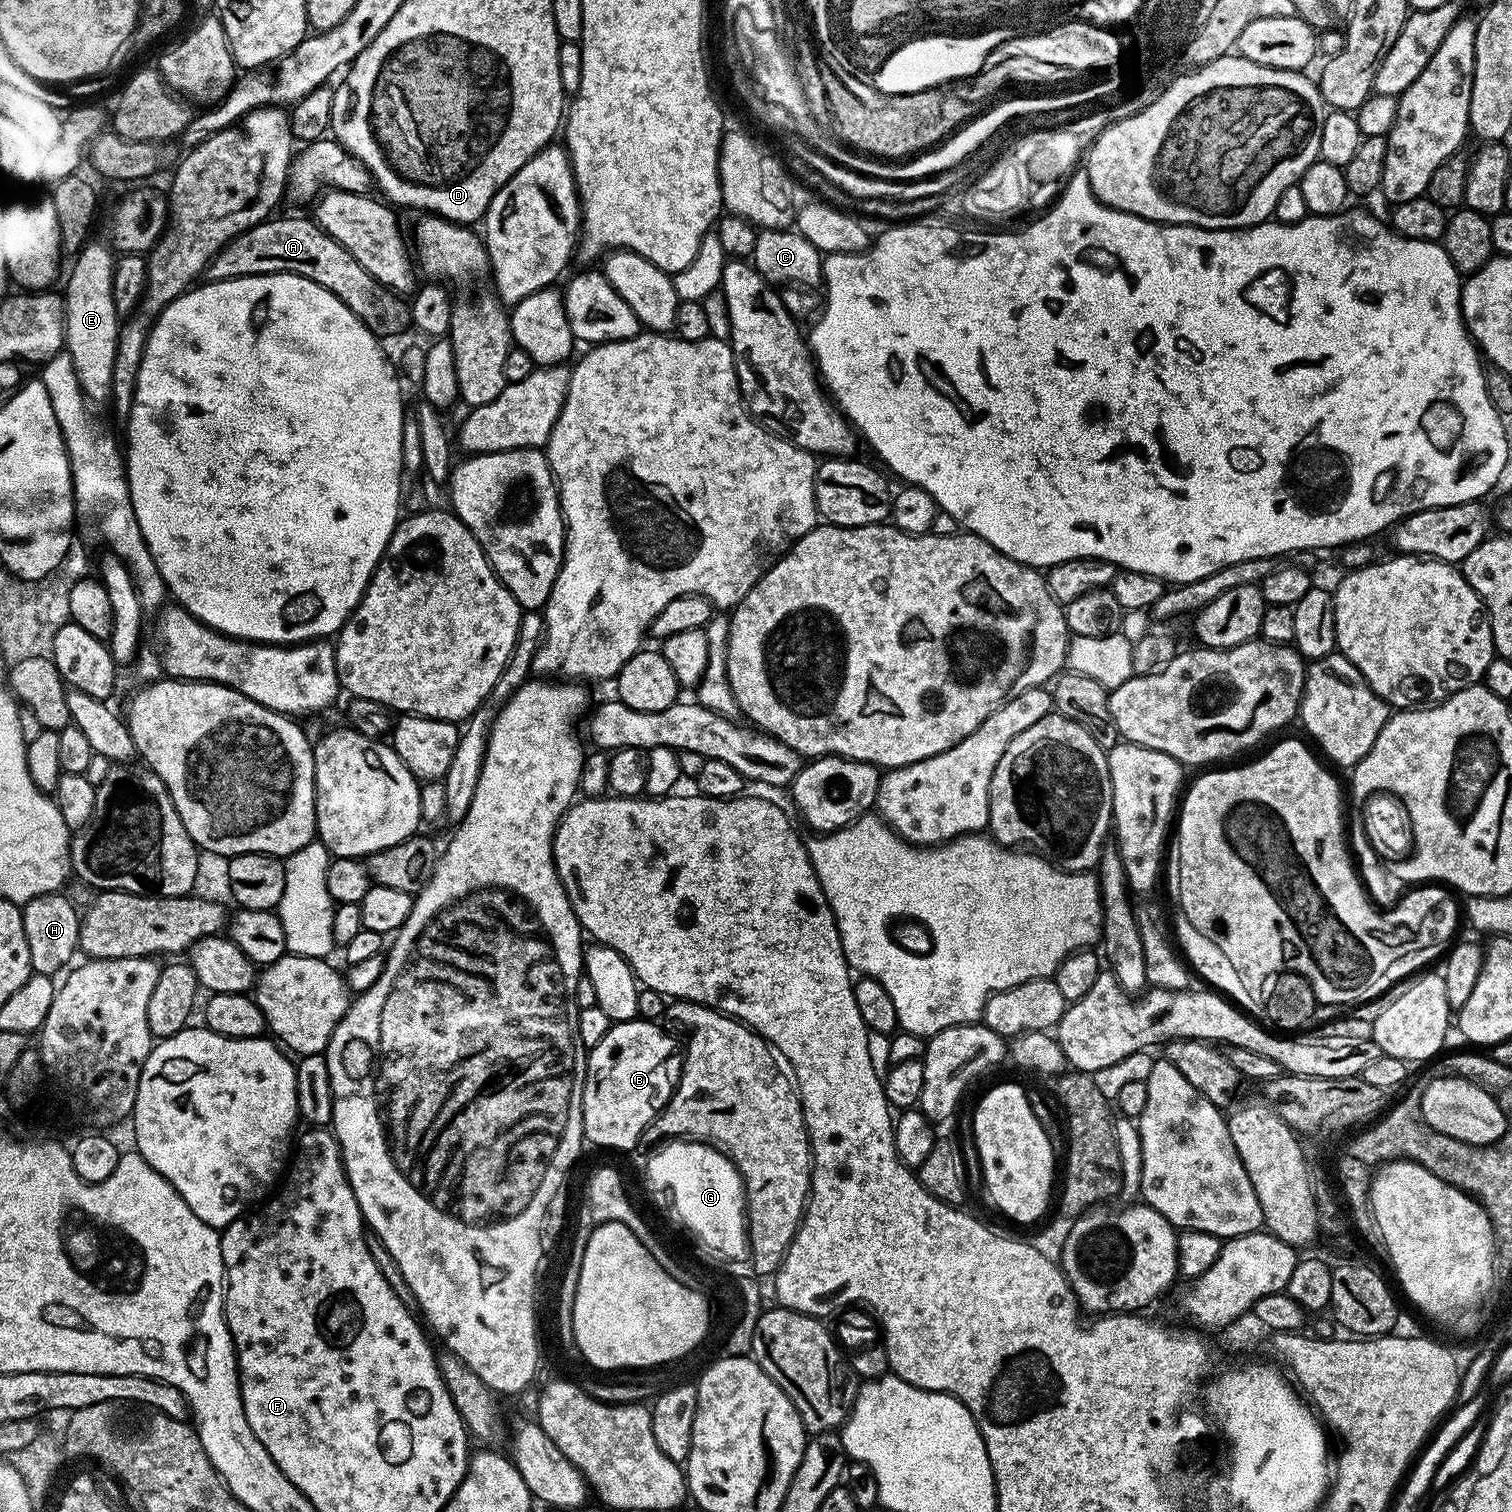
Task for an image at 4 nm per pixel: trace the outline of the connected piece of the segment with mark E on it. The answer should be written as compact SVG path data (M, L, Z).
M89 242L80 249L75 257L76 265L68 276L68 289L62 292L66 351L74 362L80 388L93 405L107 405L112 399L114 358L122 327L121 317L116 315L112 293L117 257L113 249L104 244Z

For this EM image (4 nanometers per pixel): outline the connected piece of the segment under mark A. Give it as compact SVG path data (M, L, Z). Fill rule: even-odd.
M284 216L281 220L269 218L262 224L255 224L253 228L248 228L240 236L233 238L222 251L212 259L206 273L209 281L230 280L234 276L269 276L279 272L289 272L298 274L302 278L310 278L310 282L318 282L330 294L334 294L344 305L354 313L362 323L371 330L378 338L384 336L400 336L404 331L409 331L412 323L412 313L407 299L401 298L392 289L384 287L371 276L364 267L326 230L322 230L315 219L304 216Z

